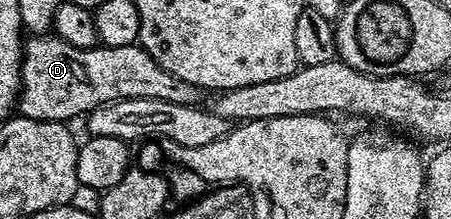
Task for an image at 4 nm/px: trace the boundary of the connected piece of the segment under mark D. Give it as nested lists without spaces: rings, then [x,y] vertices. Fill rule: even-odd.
[[[50,33],[28,37],[23,44],[17,110],[25,118],[70,123],[71,118],[82,119],[101,104],[117,100],[144,98],[193,106],[199,97],[199,87],[165,72],[138,44],[121,48],[96,44],[90,50],[82,50]]]

